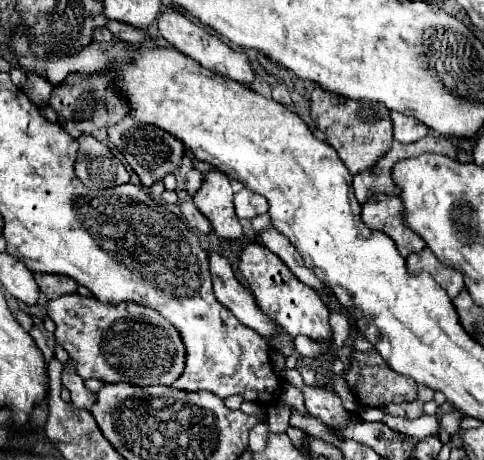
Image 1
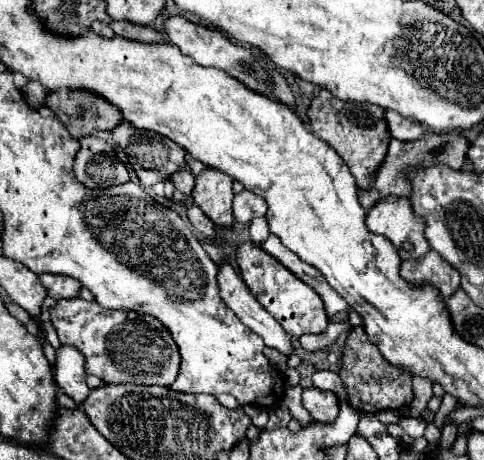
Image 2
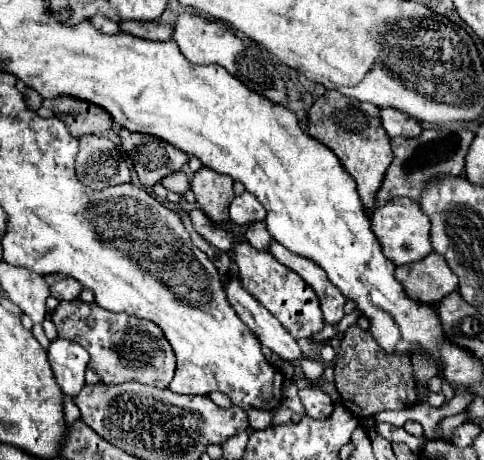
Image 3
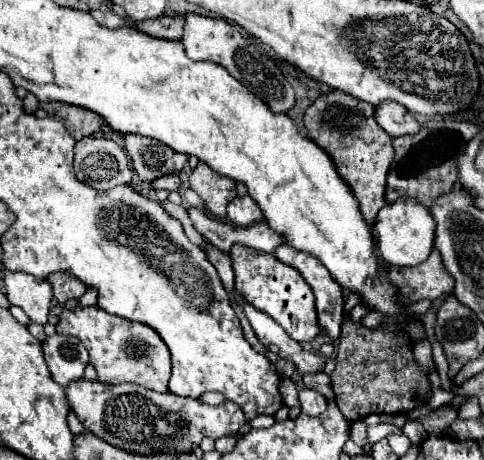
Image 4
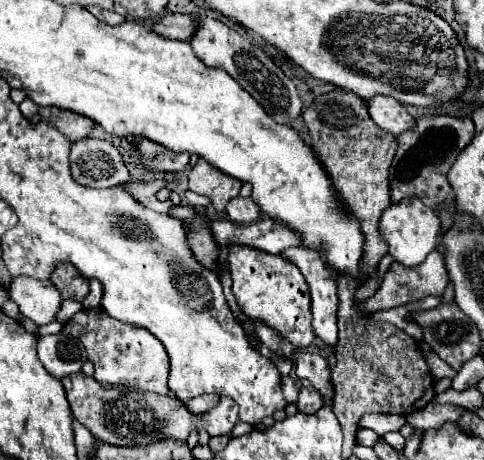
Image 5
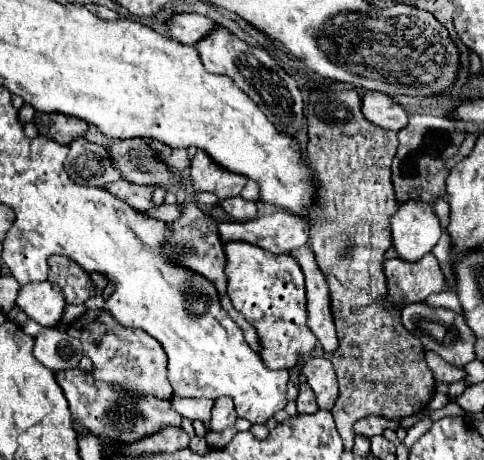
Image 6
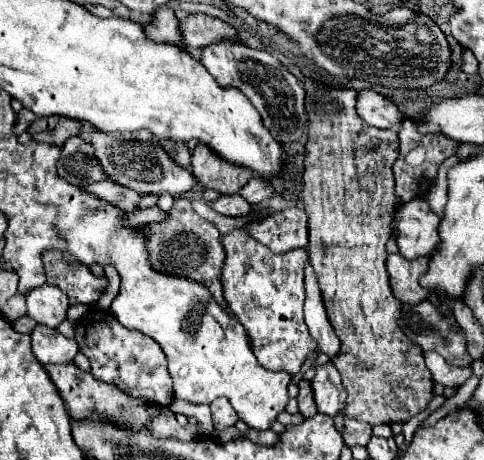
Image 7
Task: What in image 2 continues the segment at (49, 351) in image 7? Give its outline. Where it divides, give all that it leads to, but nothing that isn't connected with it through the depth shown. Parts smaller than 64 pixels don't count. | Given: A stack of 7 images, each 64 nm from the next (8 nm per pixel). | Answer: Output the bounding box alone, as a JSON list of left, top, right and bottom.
[54,346,90,406]

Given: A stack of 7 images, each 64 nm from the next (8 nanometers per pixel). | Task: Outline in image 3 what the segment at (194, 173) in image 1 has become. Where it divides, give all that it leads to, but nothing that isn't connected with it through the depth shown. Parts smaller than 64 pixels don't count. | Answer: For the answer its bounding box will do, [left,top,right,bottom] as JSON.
[160,172,190,194]

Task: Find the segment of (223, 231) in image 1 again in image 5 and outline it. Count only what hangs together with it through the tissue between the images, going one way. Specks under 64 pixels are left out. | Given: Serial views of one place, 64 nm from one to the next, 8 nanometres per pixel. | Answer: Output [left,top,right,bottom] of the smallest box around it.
[188,158,242,212]

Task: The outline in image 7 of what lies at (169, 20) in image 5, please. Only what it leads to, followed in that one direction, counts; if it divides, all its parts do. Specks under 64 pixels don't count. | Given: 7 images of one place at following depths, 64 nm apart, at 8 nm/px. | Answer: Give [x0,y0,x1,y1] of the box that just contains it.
[180,14,236,48]

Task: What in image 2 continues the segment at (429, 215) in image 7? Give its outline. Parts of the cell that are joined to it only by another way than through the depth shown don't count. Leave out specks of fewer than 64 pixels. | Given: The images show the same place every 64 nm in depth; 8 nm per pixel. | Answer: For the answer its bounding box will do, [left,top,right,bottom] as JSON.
[366,196,430,260]

